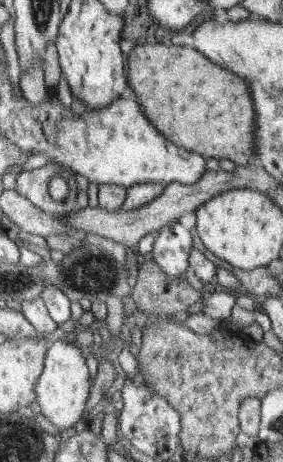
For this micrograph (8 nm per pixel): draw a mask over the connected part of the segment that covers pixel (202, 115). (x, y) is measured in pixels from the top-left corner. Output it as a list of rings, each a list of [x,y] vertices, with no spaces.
[[[144,44],[134,47],[126,56],[127,84],[138,96],[136,100],[144,116],[166,140],[204,158],[228,159],[238,167],[256,162],[253,156],[256,145],[254,108],[250,104],[250,86],[246,86],[244,78],[226,72],[190,47]]]

